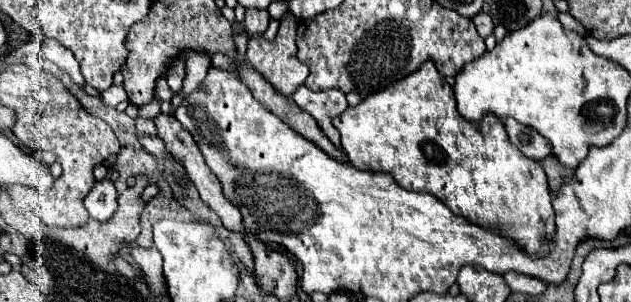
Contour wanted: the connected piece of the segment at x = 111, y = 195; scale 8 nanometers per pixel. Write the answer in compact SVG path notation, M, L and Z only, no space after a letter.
M111 179L97 181L97 185L85 197L85 209L97 221L107 221L117 209L117 191Z

